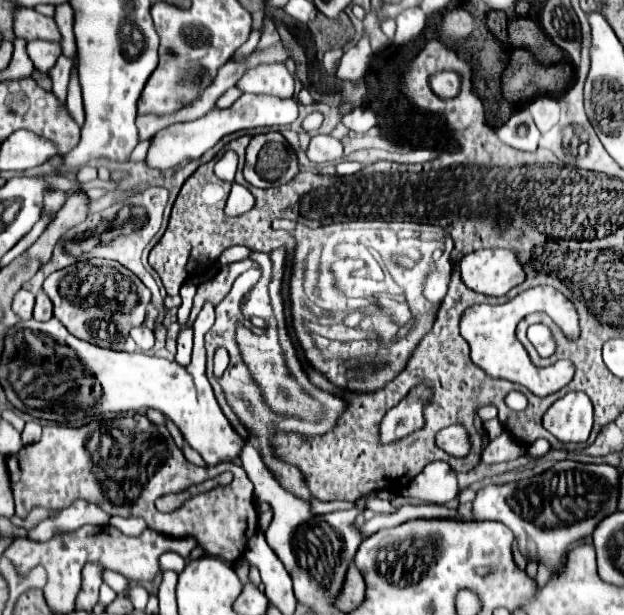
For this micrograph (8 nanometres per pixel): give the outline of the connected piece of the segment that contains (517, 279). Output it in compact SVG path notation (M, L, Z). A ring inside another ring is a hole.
M477 250L461 258L461 280L473 292L503 296L525 280L525 268L511 250Z

